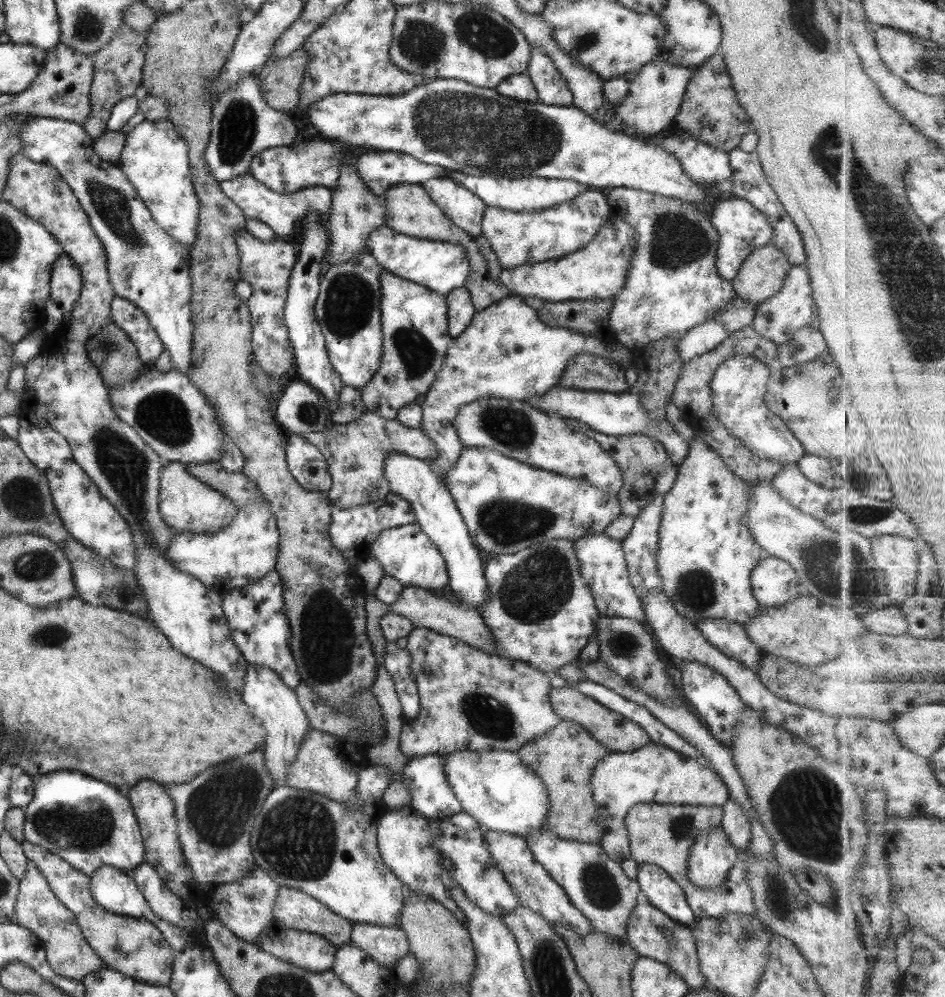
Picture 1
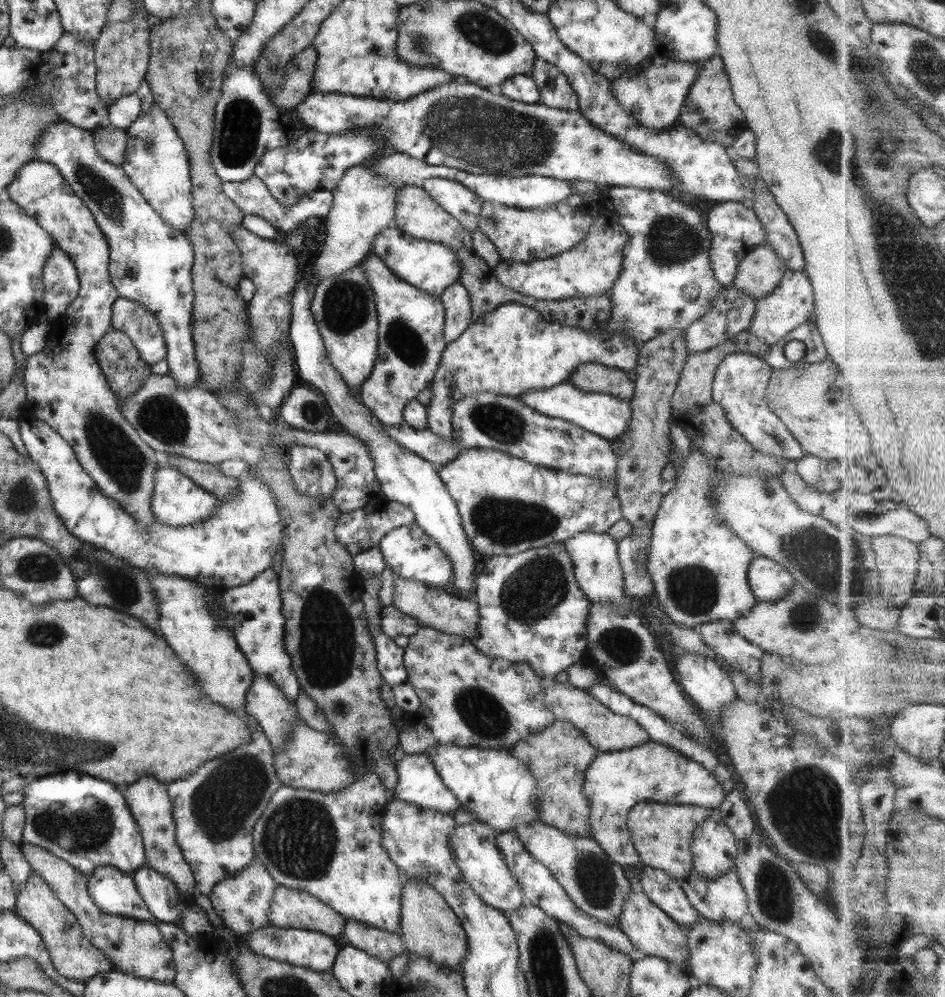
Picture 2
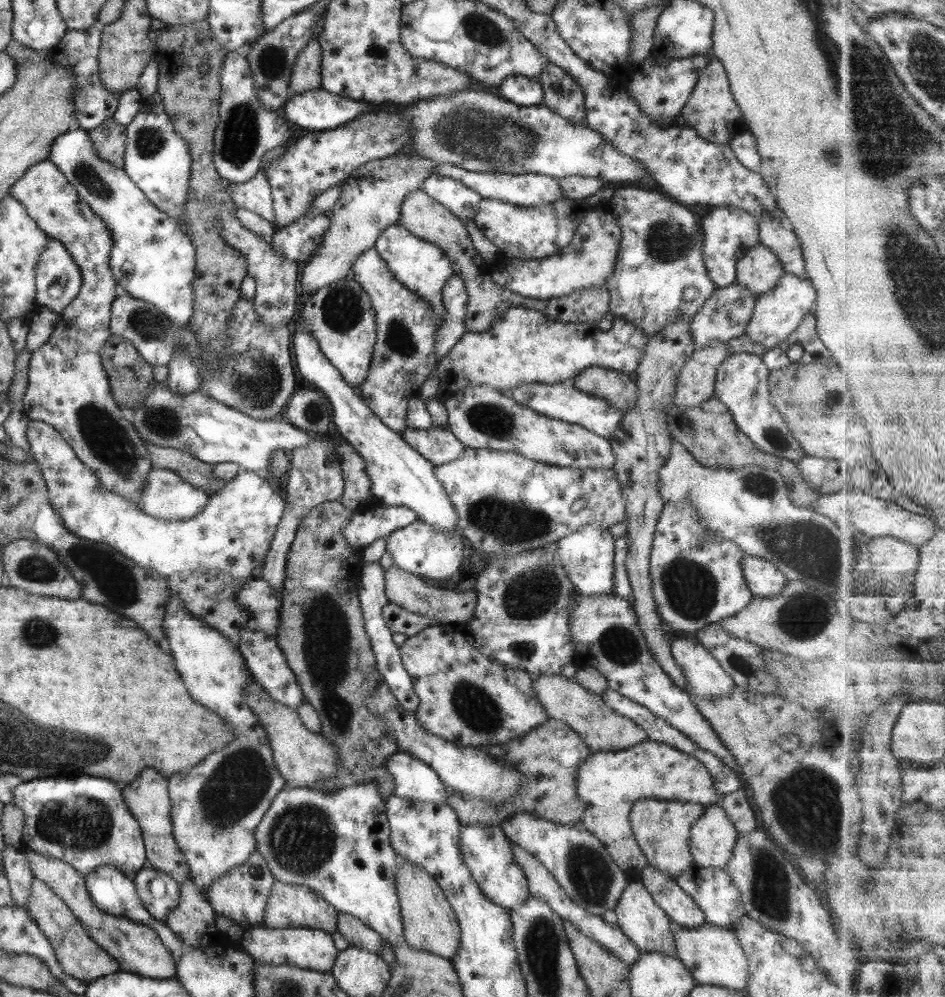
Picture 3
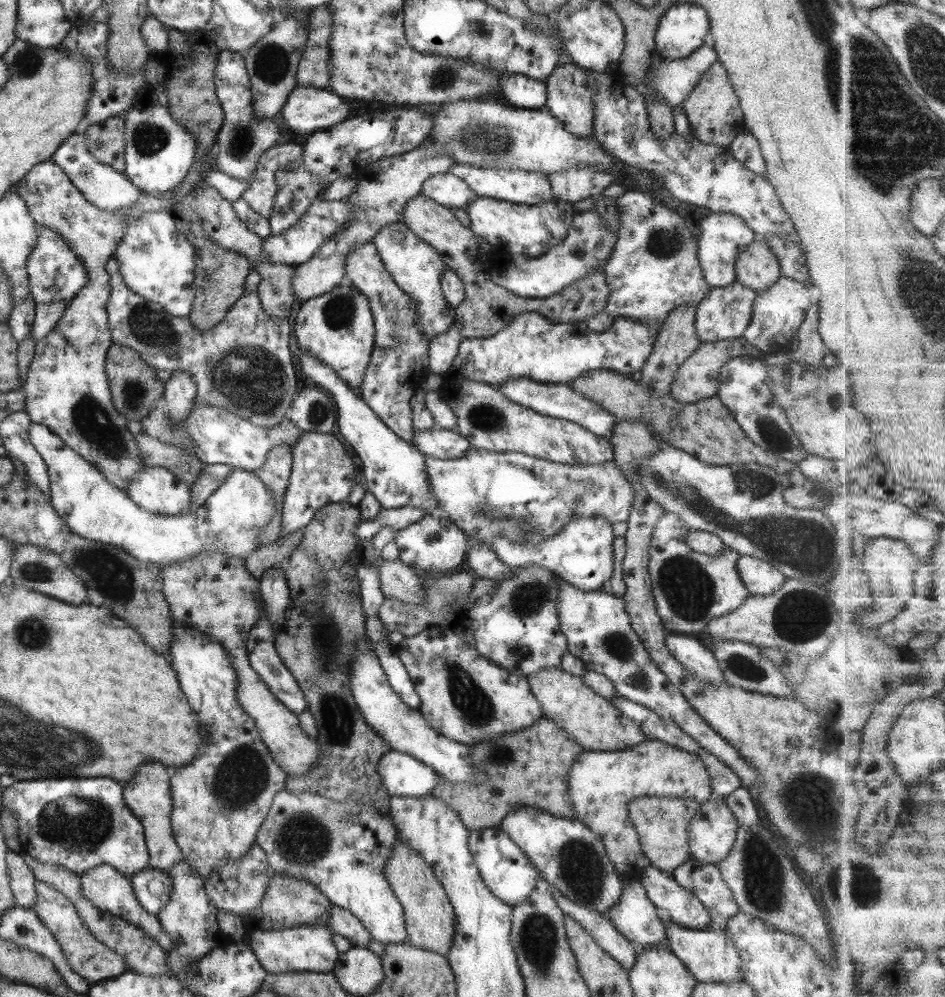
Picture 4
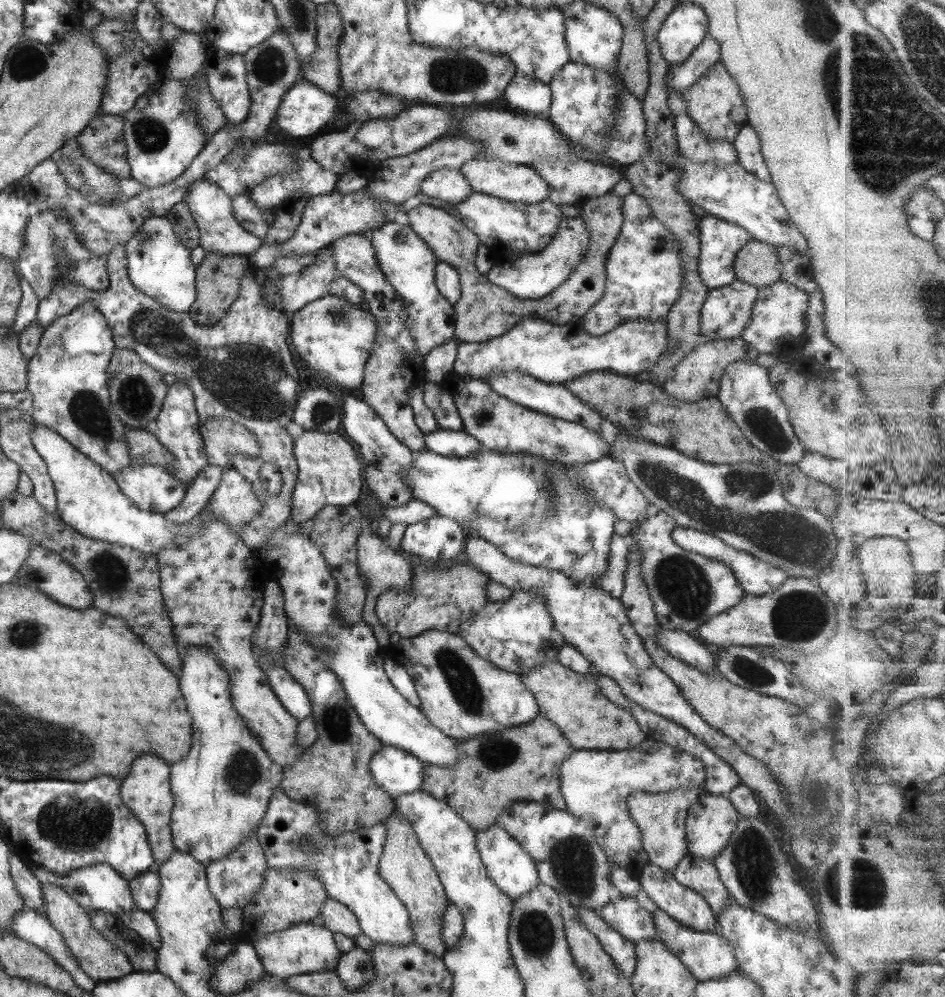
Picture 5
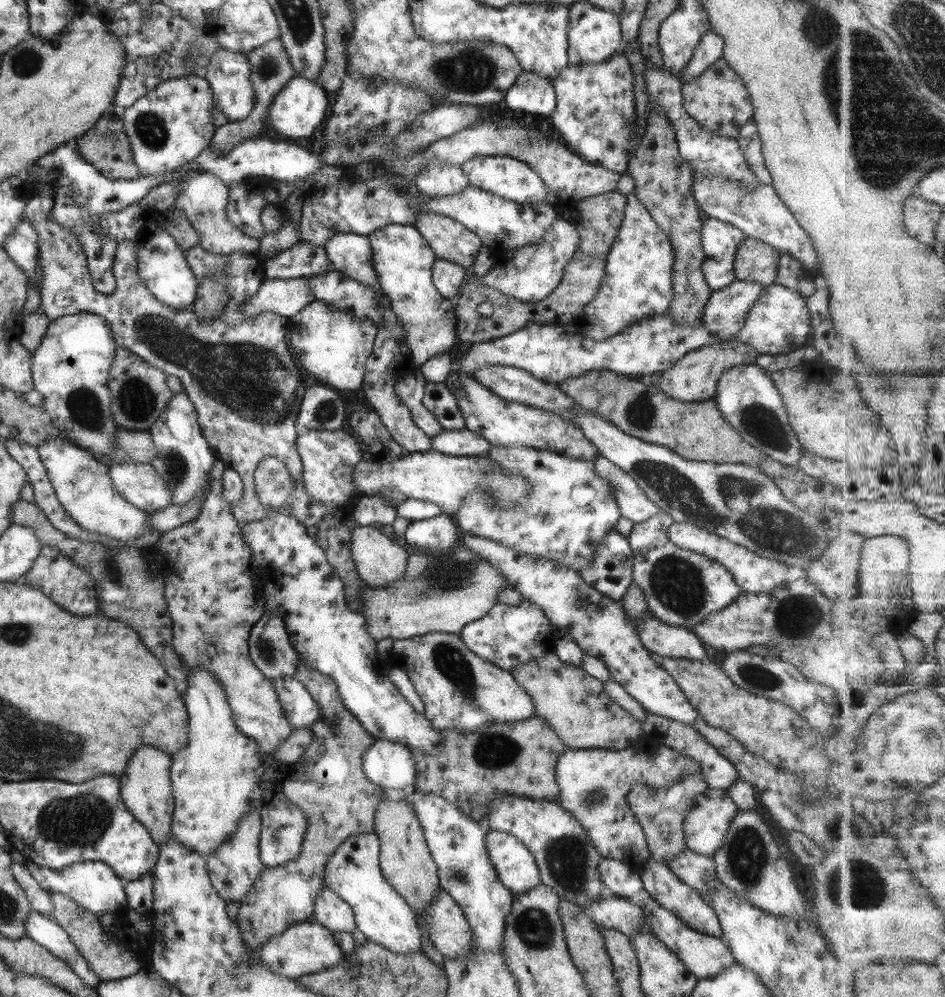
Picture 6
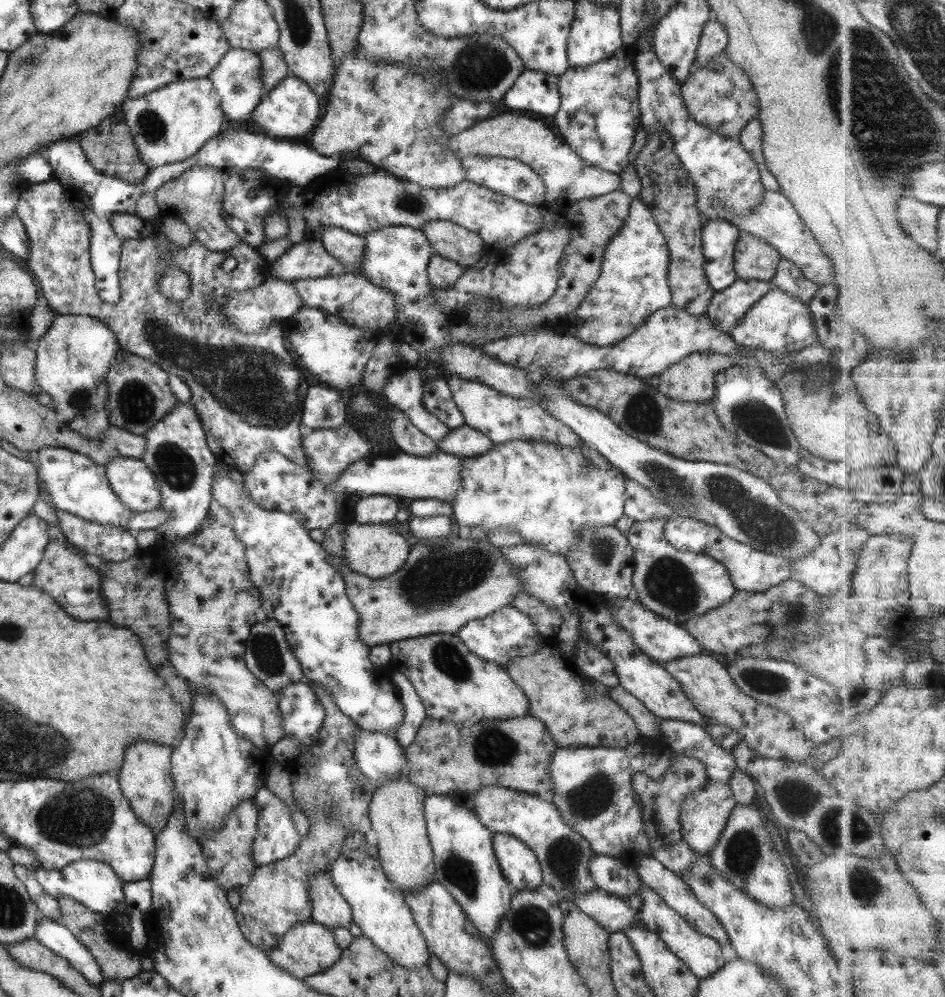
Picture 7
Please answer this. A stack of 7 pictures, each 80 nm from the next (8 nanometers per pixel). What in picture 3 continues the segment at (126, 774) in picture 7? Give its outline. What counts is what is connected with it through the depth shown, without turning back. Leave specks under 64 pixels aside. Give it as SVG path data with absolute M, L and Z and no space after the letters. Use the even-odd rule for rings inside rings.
M143 770L137 780L133 780L131 784L125 784L122 788L122 797L131 816L140 826L146 867L162 872L175 880L175 882L183 884L190 878L190 874L187 863L173 838L167 778L161 778L153 770Z

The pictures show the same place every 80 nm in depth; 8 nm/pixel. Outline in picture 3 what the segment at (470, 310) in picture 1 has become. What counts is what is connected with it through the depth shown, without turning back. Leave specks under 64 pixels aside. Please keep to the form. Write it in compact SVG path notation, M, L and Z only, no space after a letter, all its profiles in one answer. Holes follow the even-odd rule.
M454 274L441 289L444 318L435 335L434 351L438 362L466 331L464 314L466 311L466 288L463 281Z

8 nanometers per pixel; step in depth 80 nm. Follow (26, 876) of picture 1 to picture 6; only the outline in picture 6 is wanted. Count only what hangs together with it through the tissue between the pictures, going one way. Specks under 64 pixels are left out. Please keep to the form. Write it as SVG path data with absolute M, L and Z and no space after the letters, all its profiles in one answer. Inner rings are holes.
M49 892L49 900L52 904L49 917L53 918L56 923L64 930L66 936L69 937L70 943L76 948L84 962L87 963L89 970L100 981L111 981L115 979L125 978L135 974L137 970L143 968L144 965L133 956L132 952L125 950L121 944L113 942L111 936L101 928L98 921L98 915L87 912L82 906L73 902L66 895Z

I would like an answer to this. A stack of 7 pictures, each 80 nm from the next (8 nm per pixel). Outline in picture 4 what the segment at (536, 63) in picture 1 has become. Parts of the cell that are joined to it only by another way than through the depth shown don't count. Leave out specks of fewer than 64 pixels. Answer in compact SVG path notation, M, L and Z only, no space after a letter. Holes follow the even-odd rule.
M564 64L555 67L544 80L546 86L546 102L544 110L551 114L557 122L563 124L563 128L575 138L587 138L593 134L591 122L593 122L593 92L588 83L586 71L573 64Z

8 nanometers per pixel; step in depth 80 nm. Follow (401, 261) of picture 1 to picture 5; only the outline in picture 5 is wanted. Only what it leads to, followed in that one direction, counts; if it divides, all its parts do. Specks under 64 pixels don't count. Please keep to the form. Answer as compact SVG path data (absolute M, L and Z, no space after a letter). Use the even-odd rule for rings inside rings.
M386 222L367 236L374 248L380 271L387 277L386 281L392 286L395 296L401 297L406 314L405 326L413 337L416 353L423 357L433 346L446 343L454 334L454 308L443 298L435 284L438 260L407 225Z

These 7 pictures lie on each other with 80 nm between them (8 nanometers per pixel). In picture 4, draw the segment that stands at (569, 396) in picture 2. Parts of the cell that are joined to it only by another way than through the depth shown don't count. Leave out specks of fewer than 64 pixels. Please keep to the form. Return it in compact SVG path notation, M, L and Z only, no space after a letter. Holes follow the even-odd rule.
M527 378L511 379L502 384L497 384L504 396L515 404L534 410L537 414L574 422L595 436L604 437L616 423L616 418L609 414L603 407L595 404L591 399L575 392L568 383L550 385L538 383Z

